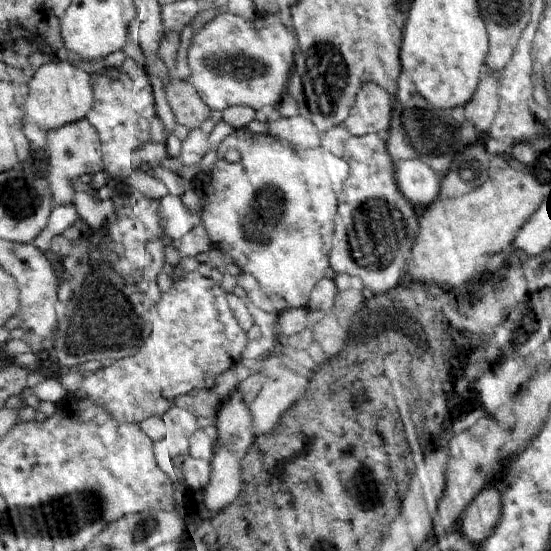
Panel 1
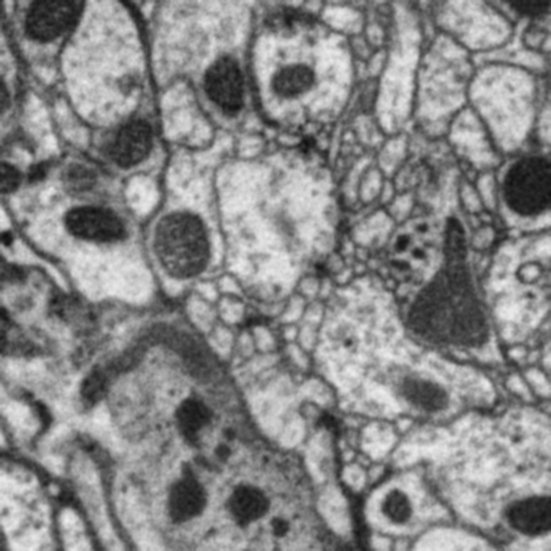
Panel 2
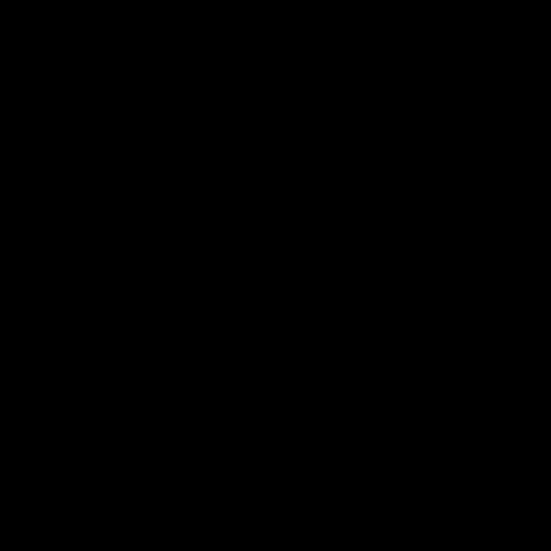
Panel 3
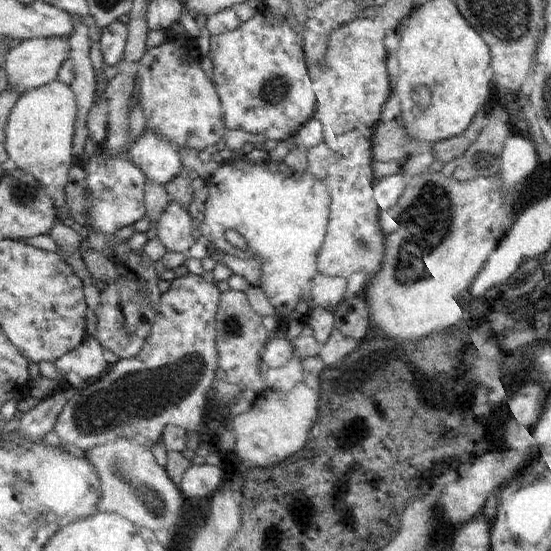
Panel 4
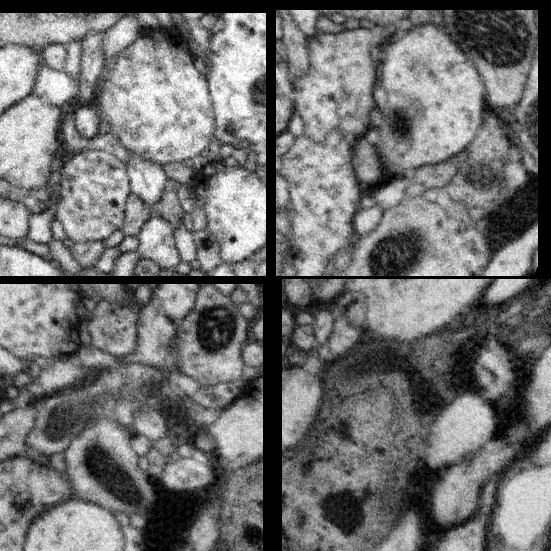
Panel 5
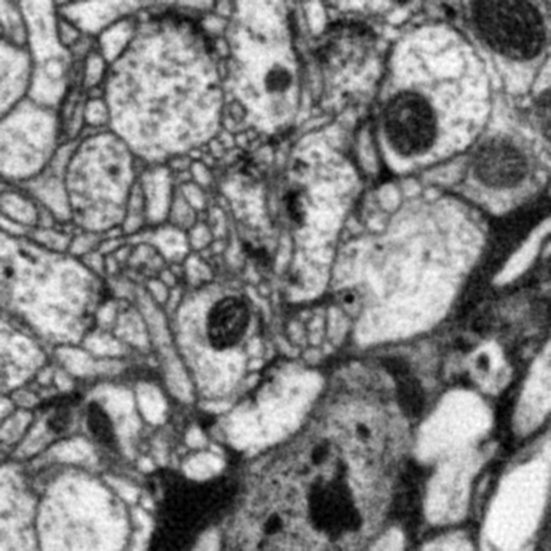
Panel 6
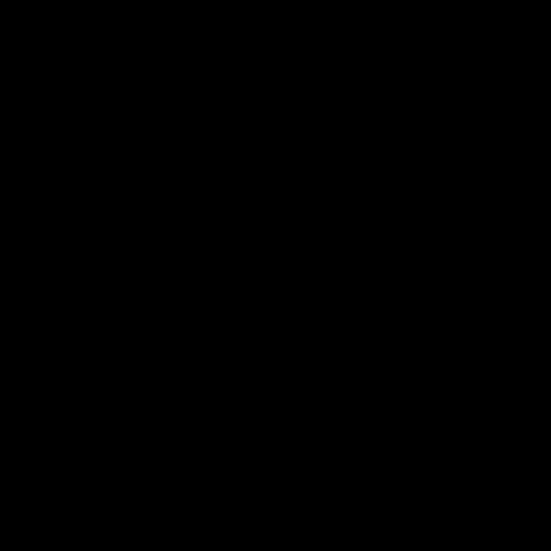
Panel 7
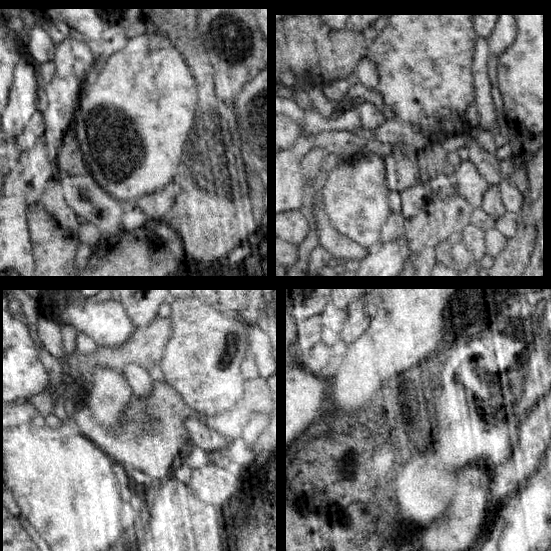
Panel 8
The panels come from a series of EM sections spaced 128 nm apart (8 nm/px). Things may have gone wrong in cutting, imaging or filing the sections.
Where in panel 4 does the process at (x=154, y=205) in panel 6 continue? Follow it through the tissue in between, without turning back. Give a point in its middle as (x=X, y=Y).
(x=160, y=160)

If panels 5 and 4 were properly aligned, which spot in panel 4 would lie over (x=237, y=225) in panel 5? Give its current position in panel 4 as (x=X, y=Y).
(x=252, y=223)

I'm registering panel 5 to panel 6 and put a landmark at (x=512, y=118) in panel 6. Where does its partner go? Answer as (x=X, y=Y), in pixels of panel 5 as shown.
(x=498, y=127)

